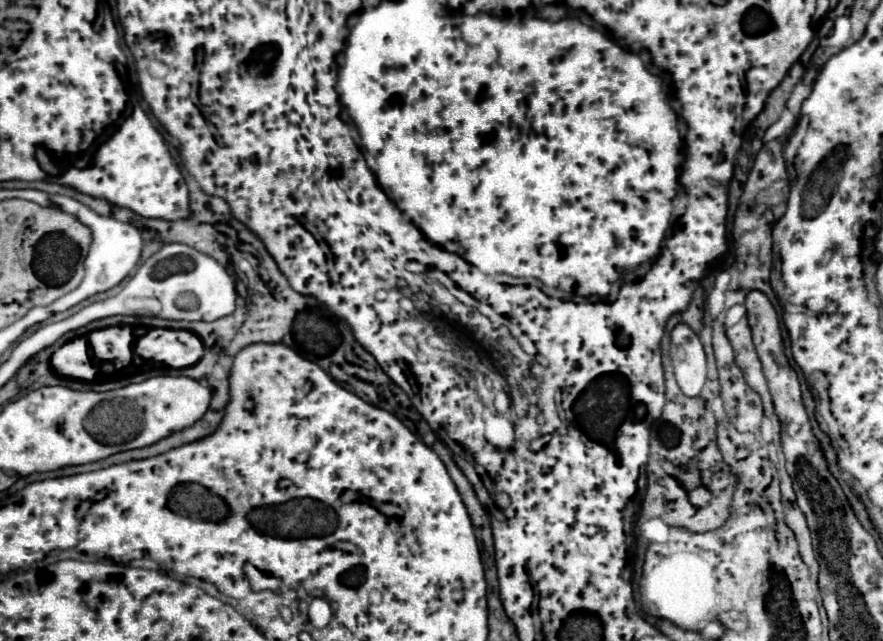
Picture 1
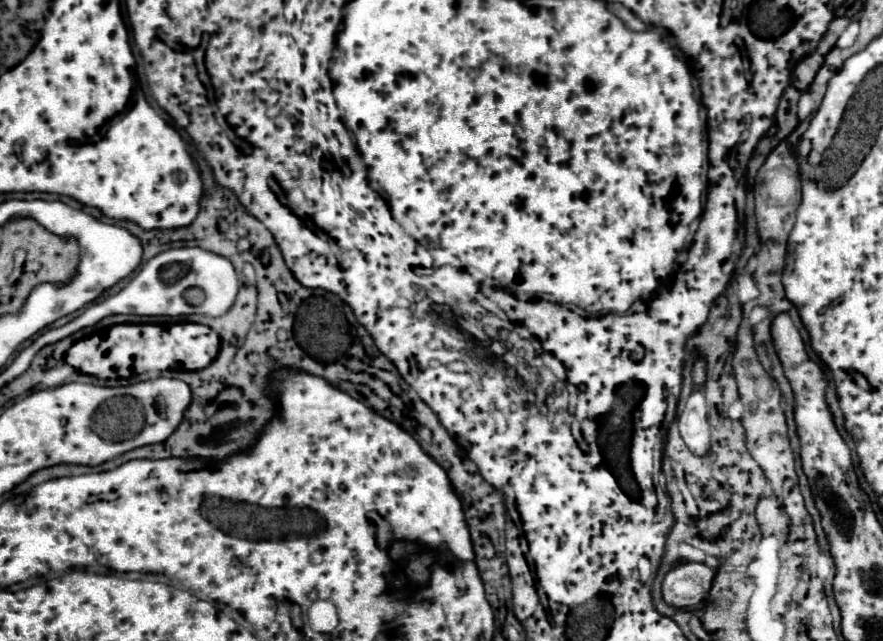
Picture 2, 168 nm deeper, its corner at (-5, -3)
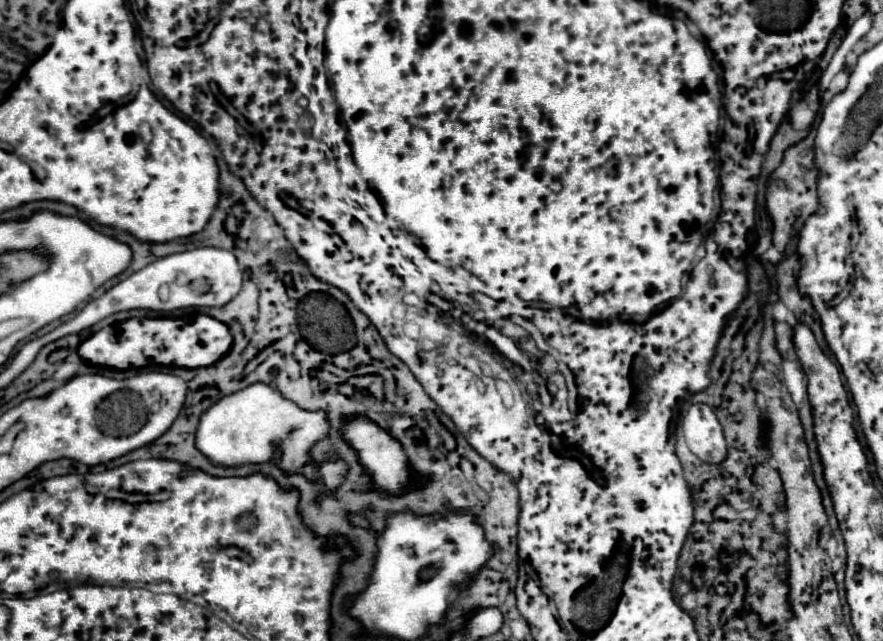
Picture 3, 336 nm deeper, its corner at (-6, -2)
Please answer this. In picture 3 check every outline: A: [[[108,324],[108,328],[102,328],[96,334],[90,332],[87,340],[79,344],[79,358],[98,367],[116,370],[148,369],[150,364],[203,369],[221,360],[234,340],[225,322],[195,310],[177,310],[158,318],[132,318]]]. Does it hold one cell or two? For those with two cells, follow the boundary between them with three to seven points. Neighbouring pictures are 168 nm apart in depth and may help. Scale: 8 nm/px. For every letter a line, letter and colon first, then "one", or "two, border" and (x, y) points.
A: one

